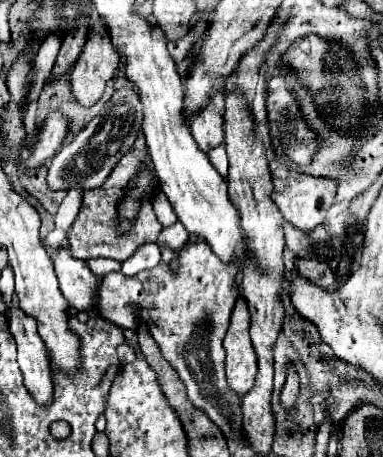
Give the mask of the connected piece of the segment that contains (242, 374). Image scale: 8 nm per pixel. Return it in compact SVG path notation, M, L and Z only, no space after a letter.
M239 297L233 307L229 331L223 341L223 347L227 351L225 371L229 387L239 397L243 397L253 387L257 375L257 357L253 353L253 345L249 339L249 321L251 317L247 311L247 303L243 301L243 297Z

